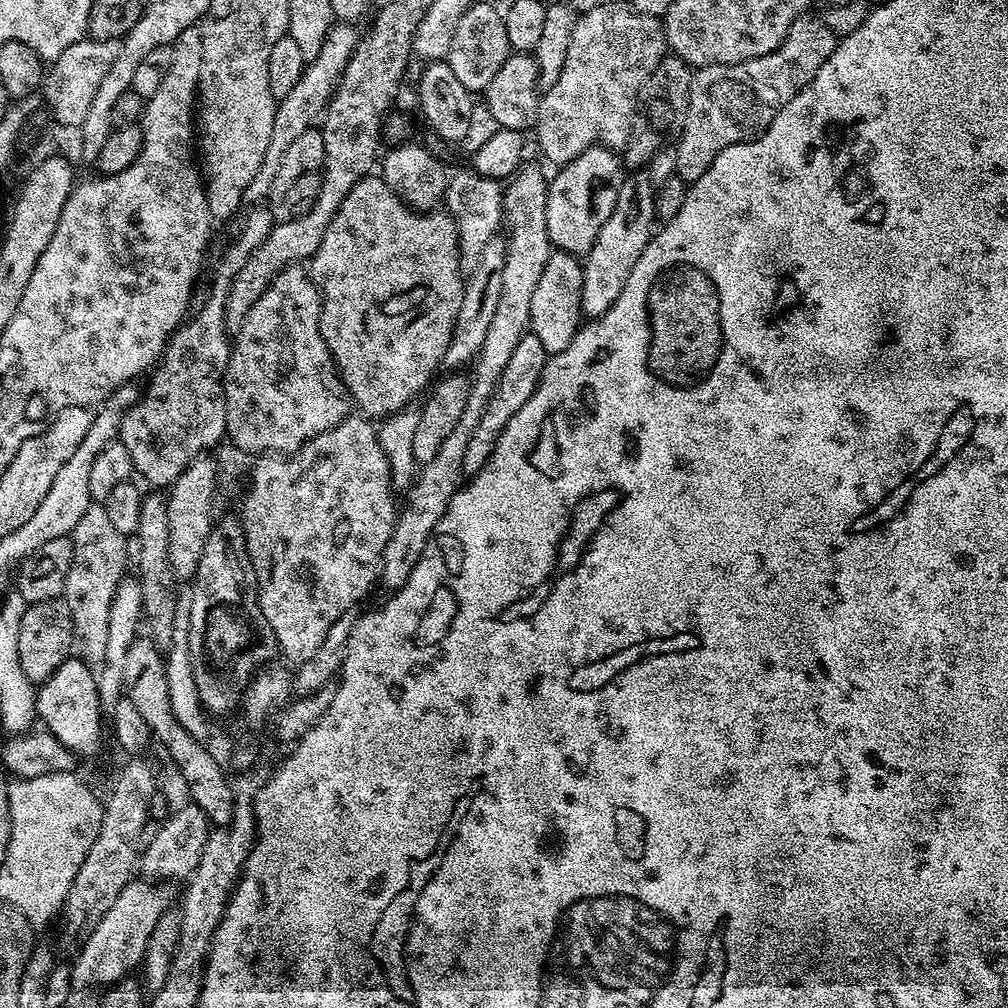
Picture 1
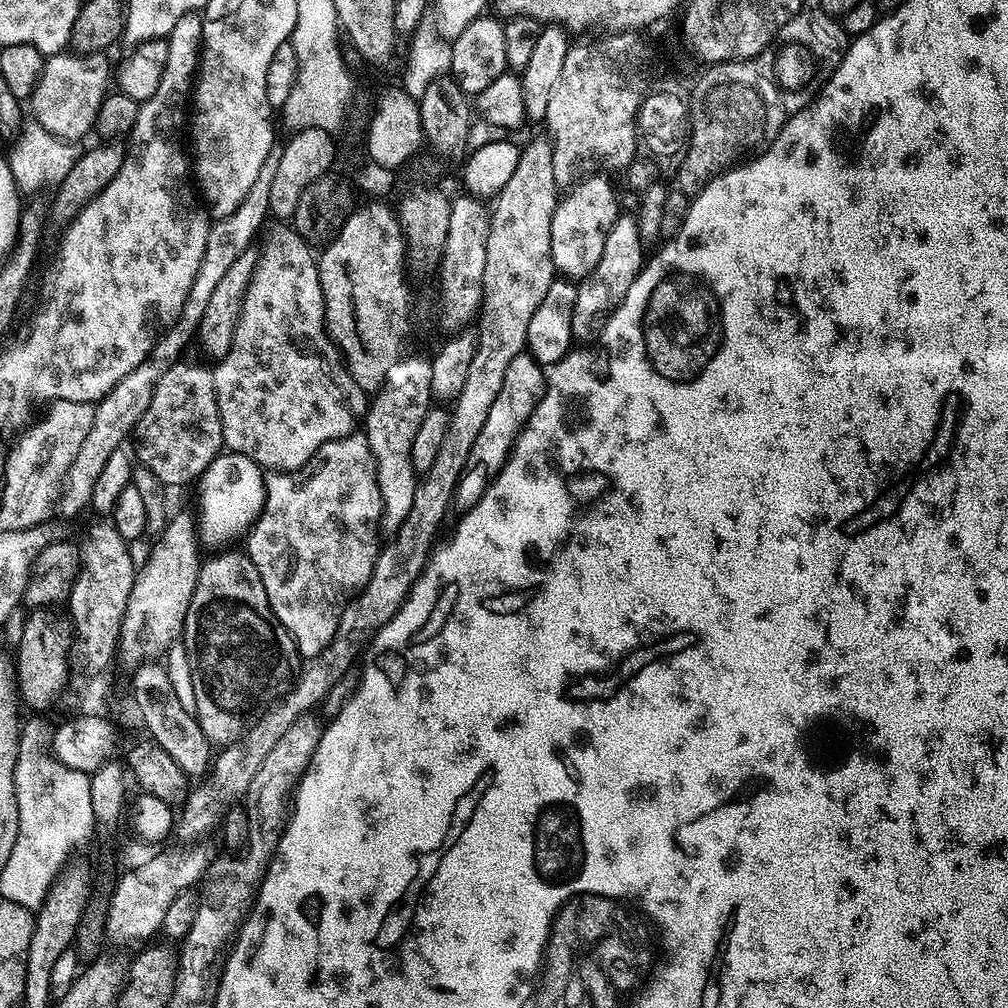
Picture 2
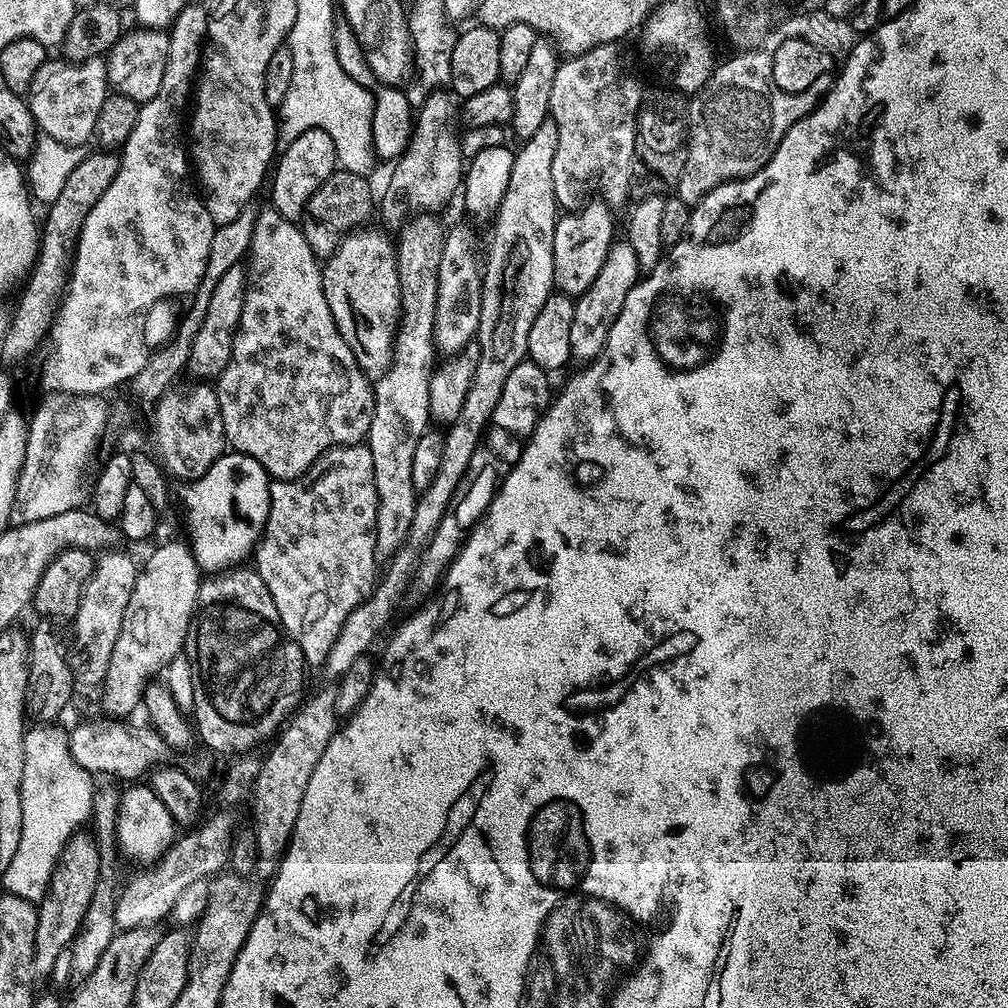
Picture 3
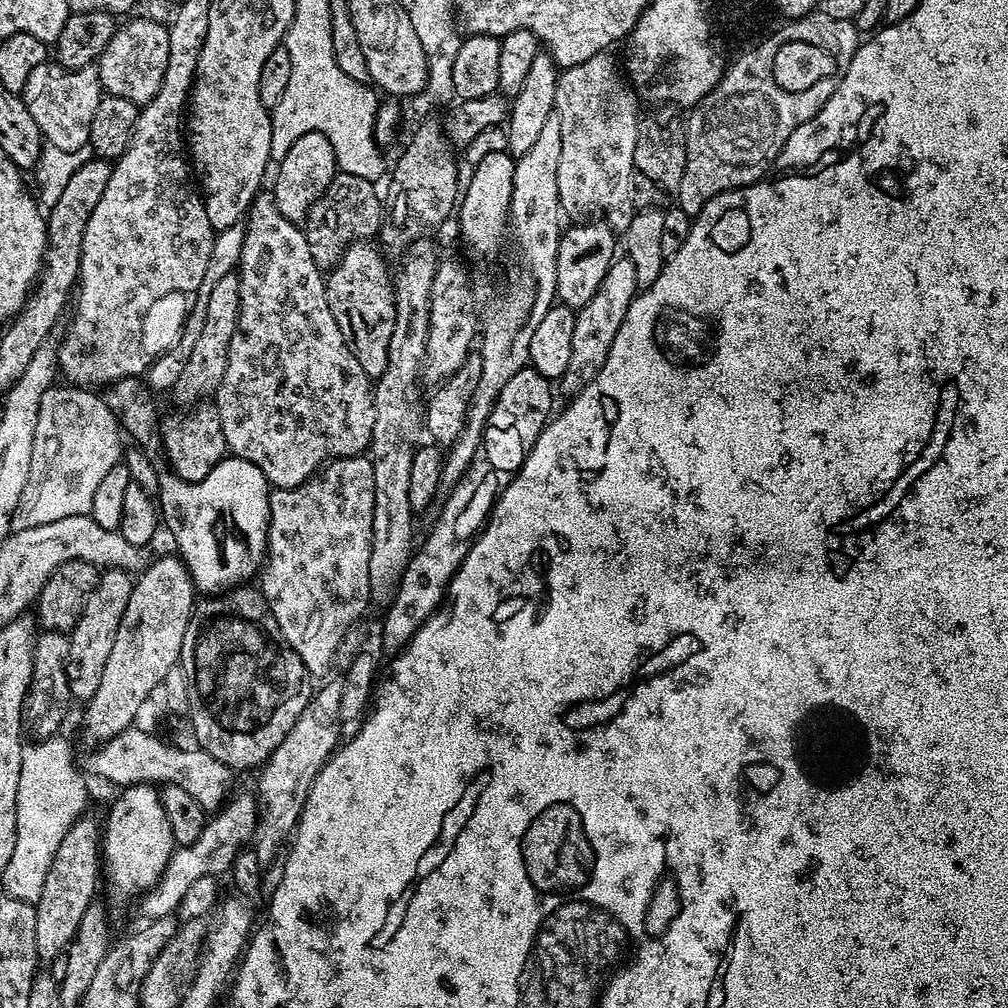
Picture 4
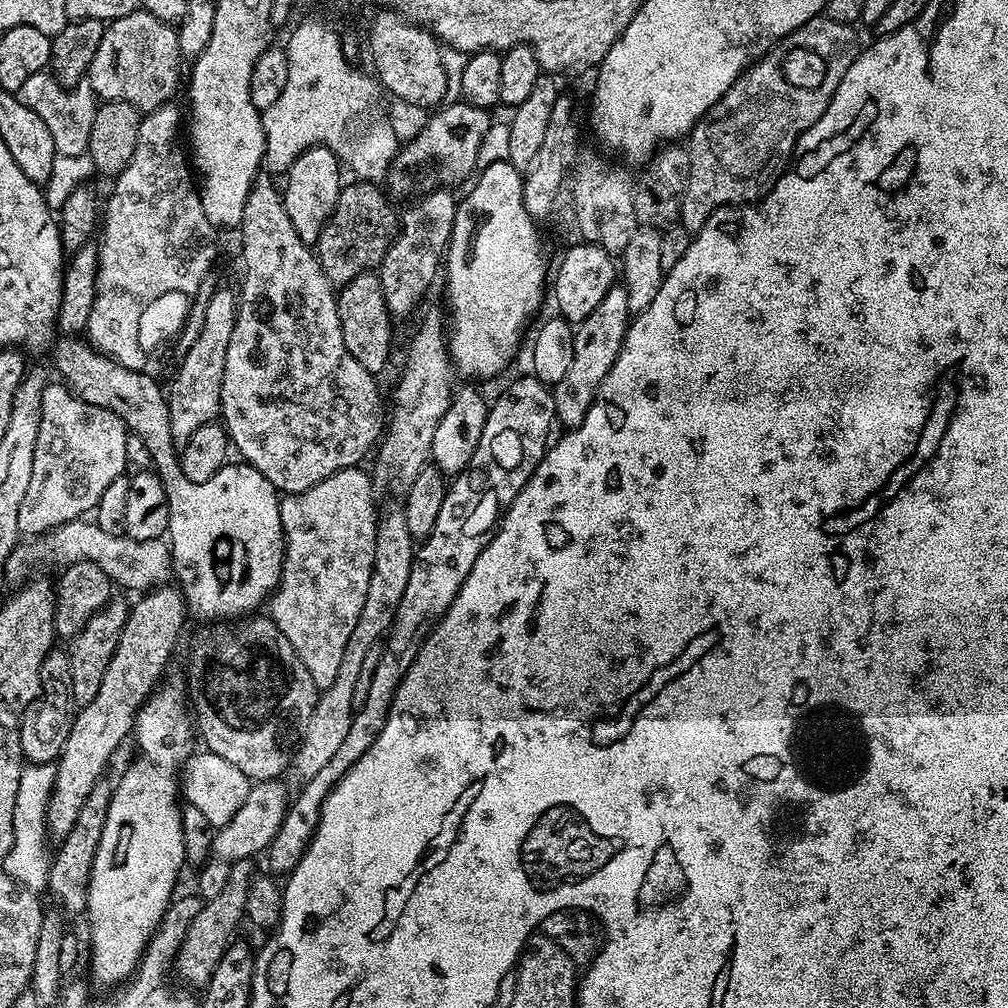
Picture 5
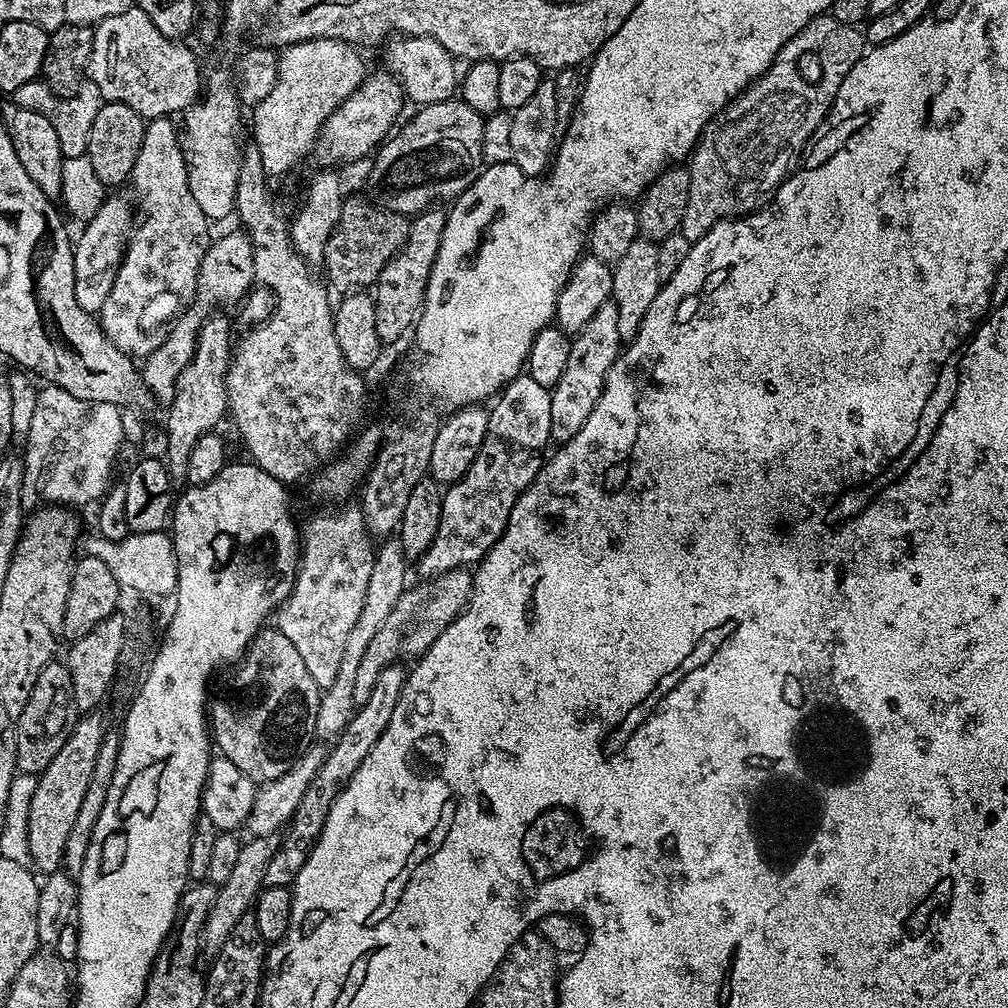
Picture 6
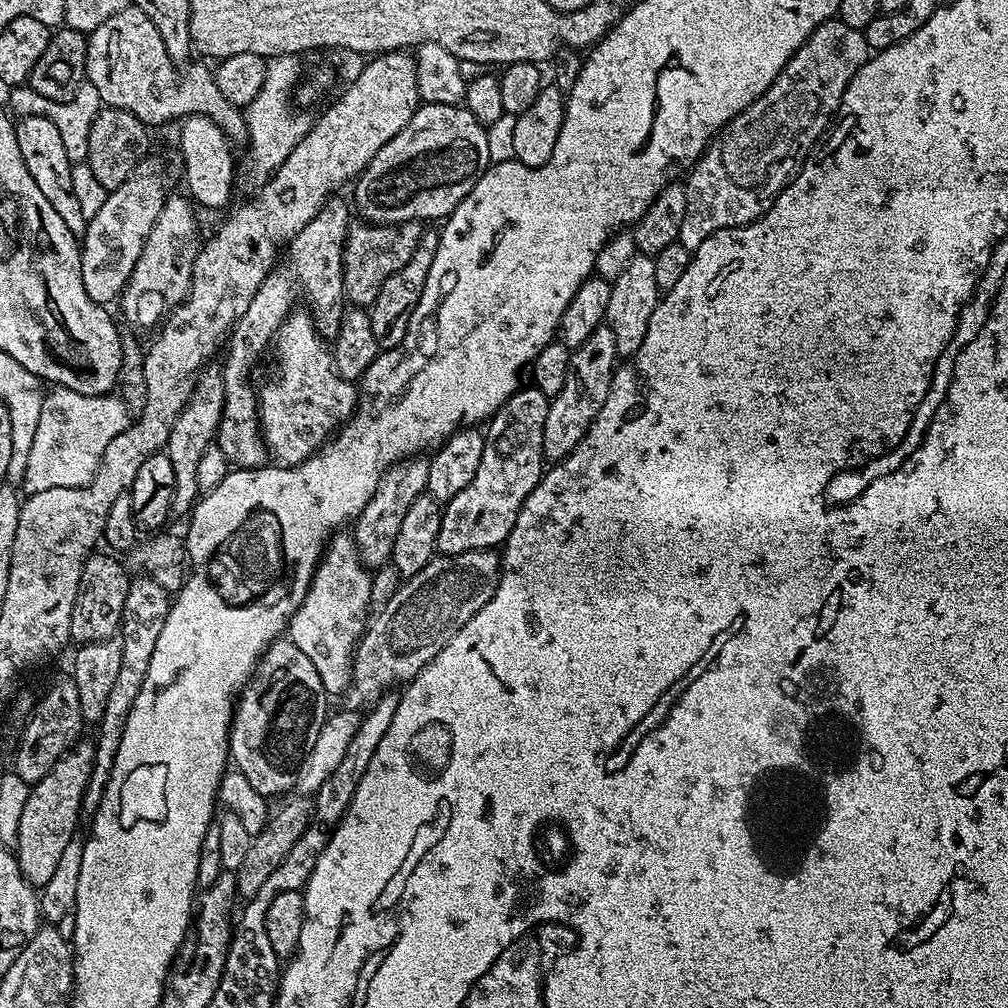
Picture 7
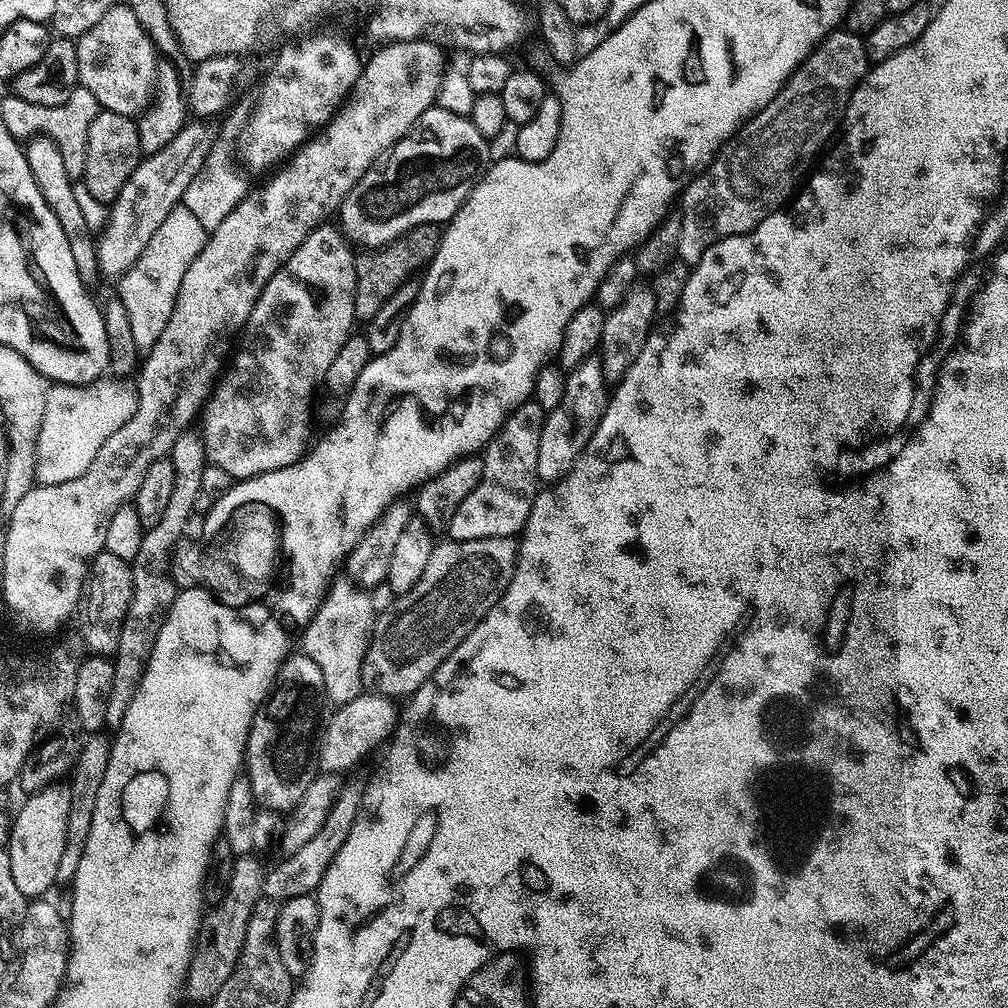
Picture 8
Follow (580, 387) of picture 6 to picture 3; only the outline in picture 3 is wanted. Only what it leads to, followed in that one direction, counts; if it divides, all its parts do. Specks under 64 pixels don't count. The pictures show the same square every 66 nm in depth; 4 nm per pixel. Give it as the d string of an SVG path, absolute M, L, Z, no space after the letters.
M620 238L612 243L606 254L606 262L602 262L602 270L598 270L598 278L590 282L590 286L581 296L575 297L574 323L570 325L570 346L572 355L578 361L591 362L600 355L606 346L606 338L626 302L626 294L641 279L642 269L634 254L634 246L627 239Z

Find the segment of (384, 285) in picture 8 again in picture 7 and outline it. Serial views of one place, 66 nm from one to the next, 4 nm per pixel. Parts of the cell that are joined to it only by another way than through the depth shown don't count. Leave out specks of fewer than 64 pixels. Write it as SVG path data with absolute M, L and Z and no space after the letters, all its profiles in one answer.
M419 220L401 224L359 223L349 223L348 236L344 239L344 294L349 305L370 306L378 298L378 290L382 286L382 282L386 282L386 278L390 278L390 274L402 270L402 266L406 266L406 262L410 262L414 250L418 250L418 242L426 228Z

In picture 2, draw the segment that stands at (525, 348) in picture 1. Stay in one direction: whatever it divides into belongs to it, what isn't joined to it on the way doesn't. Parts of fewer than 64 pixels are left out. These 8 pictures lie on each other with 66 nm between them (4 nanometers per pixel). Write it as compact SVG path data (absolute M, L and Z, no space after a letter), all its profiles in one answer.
M527 351L520 352L518 358L510 361L510 367L506 369L502 381L502 390L498 390L498 398L494 398L494 406L490 406L486 426L482 426L478 438L474 438L474 450L470 450L470 458L456 487L454 504L457 509L473 508L480 501L490 481L508 459L508 453L516 442L516 435L524 429L530 414L534 414L538 402L544 397L545 383L545 369Z

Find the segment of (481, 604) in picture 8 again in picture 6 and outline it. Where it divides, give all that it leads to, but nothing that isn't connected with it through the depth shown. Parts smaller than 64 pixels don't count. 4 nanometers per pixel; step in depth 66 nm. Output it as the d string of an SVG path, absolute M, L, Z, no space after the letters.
M455 568L441 576L433 576L425 579L424 584L409 587L398 598L398 606L390 610L386 622L382 622L382 630L374 634L370 646L366 650L366 655L362 657L362 666L358 666L358 675L354 681L354 702L361 705L370 698L370 690L374 690L374 678L382 670L386 670L388 664L397 662L412 662L423 656L430 646L454 622L457 616L464 610L468 603L469 596L472 595L472 582L474 576L468 568Z

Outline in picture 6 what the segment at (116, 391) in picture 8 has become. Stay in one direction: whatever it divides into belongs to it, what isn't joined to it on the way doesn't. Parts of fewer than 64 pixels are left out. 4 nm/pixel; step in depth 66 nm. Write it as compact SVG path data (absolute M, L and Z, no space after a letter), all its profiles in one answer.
M55 386L41 387L36 396L37 405L26 435L28 453L22 456L21 506L32 510L41 502L48 506L77 506L99 501L113 479L116 451L124 444L121 409L114 404L85 404Z

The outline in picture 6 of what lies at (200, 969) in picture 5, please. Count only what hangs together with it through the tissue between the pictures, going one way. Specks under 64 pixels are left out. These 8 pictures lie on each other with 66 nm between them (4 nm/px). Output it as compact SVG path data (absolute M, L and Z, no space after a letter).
M276 834L254 836L241 843L234 870L230 873L230 878L226 878L226 882L217 887L212 909L204 923L202 948L205 953L219 952L226 938L230 938L230 930L234 930L234 926L238 926L238 922L242 922L242 918L253 911L256 898L265 887L266 866L270 866L270 858L274 858L274 850L279 844L280 836Z

